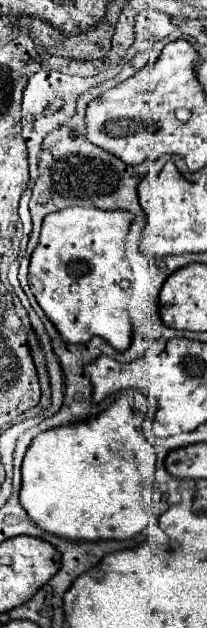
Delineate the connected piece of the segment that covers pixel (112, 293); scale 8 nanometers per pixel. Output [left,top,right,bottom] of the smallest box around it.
[29,207,133,353]

